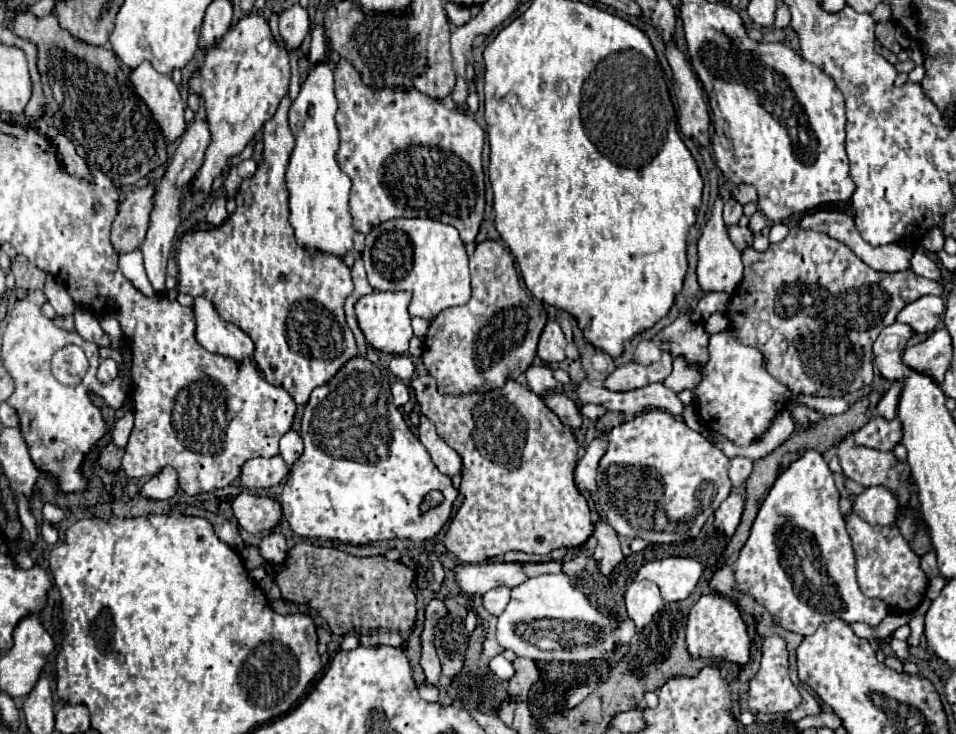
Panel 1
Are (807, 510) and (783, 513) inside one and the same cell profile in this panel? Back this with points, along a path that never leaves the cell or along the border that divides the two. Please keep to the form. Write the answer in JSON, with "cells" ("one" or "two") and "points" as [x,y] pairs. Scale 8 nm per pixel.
{"cells":"one","points":[[795,509]]}

